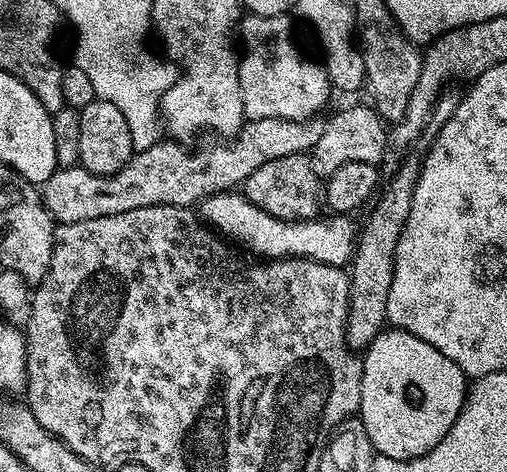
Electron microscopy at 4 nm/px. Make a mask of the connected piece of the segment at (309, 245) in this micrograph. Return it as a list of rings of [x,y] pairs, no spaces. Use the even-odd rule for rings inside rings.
[[[235,190],[218,192],[215,196],[208,196],[202,201],[202,219],[213,225],[224,237],[232,241],[240,240],[247,248],[252,248],[252,253],[260,254],[265,258],[282,258],[285,256],[305,256],[309,260],[316,260],[322,264],[334,264],[336,266],[350,265],[357,245],[357,228],[350,224],[348,217],[343,214],[328,215],[328,220],[316,218],[313,220],[278,220],[276,216],[269,215],[247,199],[246,195]]]

